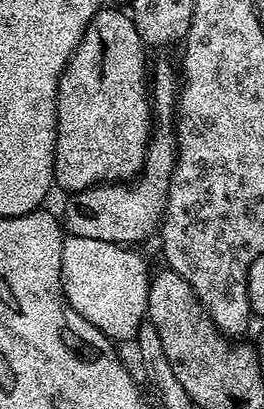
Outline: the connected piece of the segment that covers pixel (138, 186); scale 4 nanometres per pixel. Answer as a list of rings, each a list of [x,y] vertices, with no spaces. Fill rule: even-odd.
[[[163,60],[159,65],[154,65],[149,76],[151,93],[151,106],[154,112],[153,131],[151,142],[147,145],[147,158],[143,163],[141,175],[134,182],[112,182],[109,184],[96,184],[93,188],[86,188],[74,193],[71,200],[61,211],[61,223],[72,236],[81,238],[97,238],[97,242],[113,242],[124,246],[139,246],[142,240],[147,240],[151,235],[160,231],[163,217],[167,211],[167,195],[171,185],[171,175],[175,169],[175,154],[177,141],[175,138],[175,126],[173,117],[177,112],[177,101],[181,87],[181,76],[169,61]]]

